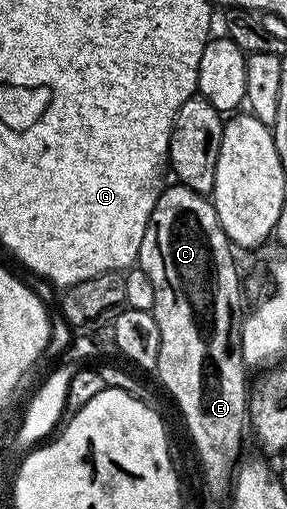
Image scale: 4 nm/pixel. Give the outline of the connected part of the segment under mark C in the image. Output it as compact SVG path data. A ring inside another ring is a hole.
M179 182L174 185L164 187L159 193L141 240L137 266L153 281L152 314L161 335L155 376L177 402L182 418L186 414L199 414L199 384L207 380L207 362L215 352L215 332L202 319L217 314L217 292L211 292L208 283L215 280L215 246L211 246L211 234L207 234L203 226L211 226L219 217L214 203L206 195L193 192Z

